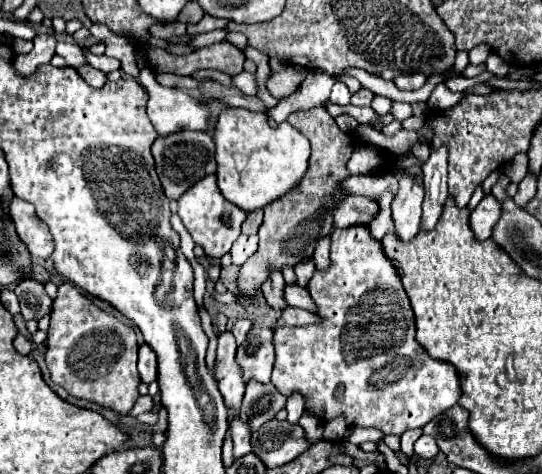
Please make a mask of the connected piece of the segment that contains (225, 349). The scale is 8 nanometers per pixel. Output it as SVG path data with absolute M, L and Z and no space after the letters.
M225 330L219 334L219 344L217 344L217 360L215 360L215 368L213 368L213 376L217 380L219 392L225 400L225 406L239 412L241 402L243 402L243 394L245 394L245 384L241 380L241 368L237 368L235 362L235 336Z

